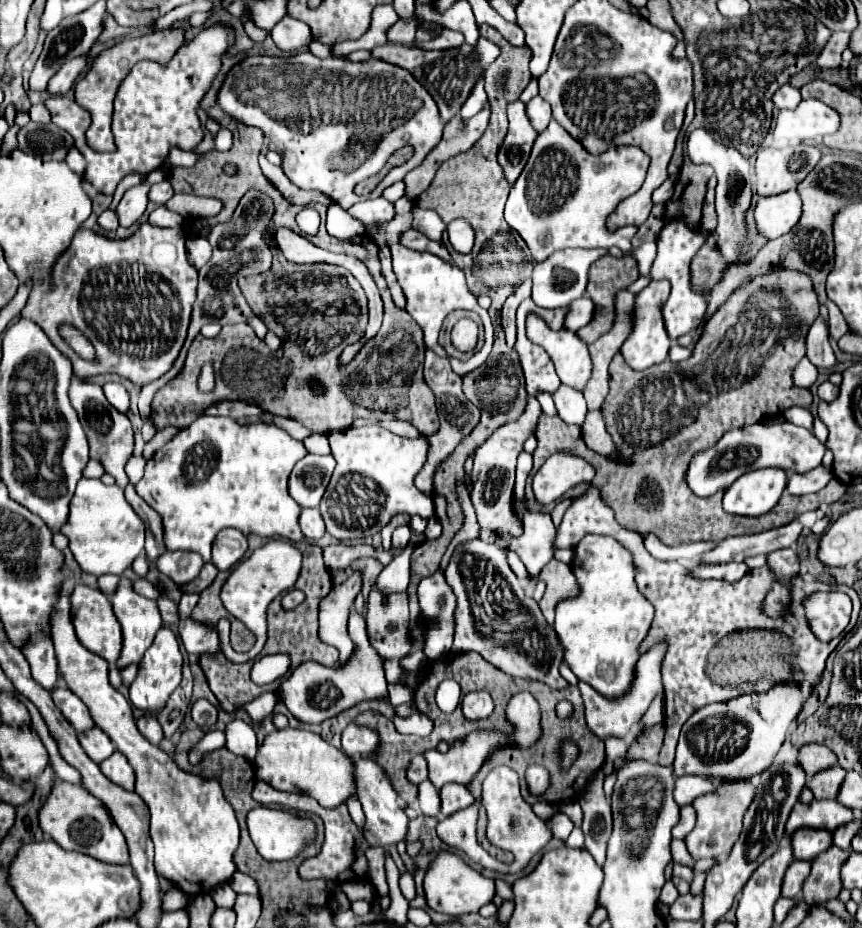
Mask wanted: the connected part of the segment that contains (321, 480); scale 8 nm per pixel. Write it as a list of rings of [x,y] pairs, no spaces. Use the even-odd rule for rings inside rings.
[[[306,455],[290,475],[288,493],[300,507],[318,507],[334,471],[332,455]]]

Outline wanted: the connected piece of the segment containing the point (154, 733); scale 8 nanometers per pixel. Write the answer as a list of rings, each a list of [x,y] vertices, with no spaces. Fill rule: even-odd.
[[[142,715],[138,721],[136,721],[136,725],[138,725],[138,731],[150,741],[150,743],[160,743],[162,741],[162,727],[160,727],[160,723],[156,721],[156,717],[154,715]]]

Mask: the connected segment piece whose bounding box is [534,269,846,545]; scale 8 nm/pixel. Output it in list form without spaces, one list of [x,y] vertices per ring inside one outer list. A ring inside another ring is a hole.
[[[776,269],[766,275],[756,275],[754,279],[750,279],[750,283],[746,283],[746,287],[742,287],[742,315],[744,317],[740,319],[740,323],[736,327],[704,327],[704,333],[702,333],[700,341],[696,343],[694,355],[684,363],[668,361],[664,365],[654,365],[646,371],[634,371],[634,369],[626,367],[626,361],[622,359],[622,355],[614,355],[614,359],[610,363],[610,395],[606,397],[606,403],[602,407],[602,415],[604,415],[608,433],[614,437],[614,441],[618,445],[618,455],[630,457],[630,465],[626,465],[626,463],[616,465],[614,457],[602,457],[602,455],[594,453],[592,449],[588,449],[586,443],[582,441],[580,427],[566,425],[560,417],[542,415],[538,421],[538,429],[536,429],[536,439],[538,439],[538,447],[534,451],[536,467],[540,467],[550,455],[554,455],[558,451],[572,451],[572,455],[586,459],[596,471],[596,477],[592,483],[602,491],[604,501],[614,509],[616,521],[622,527],[636,531],[636,533],[652,531],[666,545],[676,545],[686,539],[688,541],[722,541],[732,535],[762,533],[768,529],[782,527],[782,525],[790,523],[796,515],[806,513],[806,511],[814,511],[824,503],[826,505],[836,503],[846,493],[846,485],[836,477],[832,477],[832,481],[822,491],[818,491],[814,495],[792,497],[790,493],[784,493],[782,499],[778,501],[778,505],[774,507],[774,511],[768,511],[764,517],[758,517],[758,521],[752,521],[750,517],[738,517],[738,515],[726,513],[722,509],[724,491],[718,491],[718,495],[710,495],[710,497],[698,497],[690,491],[690,487],[686,483],[686,467],[690,465],[690,459],[698,451],[702,451],[706,447],[714,447],[714,443],[718,443],[718,439],[726,431],[760,423],[766,413],[780,415],[784,409],[788,409],[792,405],[798,405],[798,407],[812,405],[810,391],[796,389],[792,385],[792,371],[798,365],[798,361],[806,355],[806,331],[808,331],[810,323],[814,323],[814,319],[818,317],[818,295],[812,285],[812,279],[802,271],[790,271],[790,269]],[[766,289],[780,289],[784,293],[784,297],[790,299],[790,309],[786,307],[786,299],[782,299],[780,291],[766,291]],[[790,311],[794,313],[794,319],[798,323],[794,329],[794,331],[798,331],[798,335],[786,337],[784,335],[786,323],[792,321]]]

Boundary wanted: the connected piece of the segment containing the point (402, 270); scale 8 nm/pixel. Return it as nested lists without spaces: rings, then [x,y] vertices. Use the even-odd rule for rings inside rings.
[[[411,212],[399,215],[397,214],[392,221],[388,223],[374,223],[369,232],[370,237],[378,243],[378,247],[386,245],[392,251],[392,263],[394,263],[394,273],[398,277],[398,283],[404,291],[406,297],[406,311],[412,315],[412,319],[420,325],[424,331],[424,343],[428,349],[438,353],[440,357],[448,357],[442,345],[438,343],[438,333],[442,327],[444,317],[454,311],[454,309],[466,309],[466,311],[476,311],[484,319],[484,329],[490,331],[490,341],[492,341],[492,321],[486,309],[478,305],[478,299],[468,291],[464,273],[452,265],[446,263],[444,259],[428,253],[428,251],[414,251],[410,247],[404,247],[400,243],[400,235],[412,227],[413,215]]]

